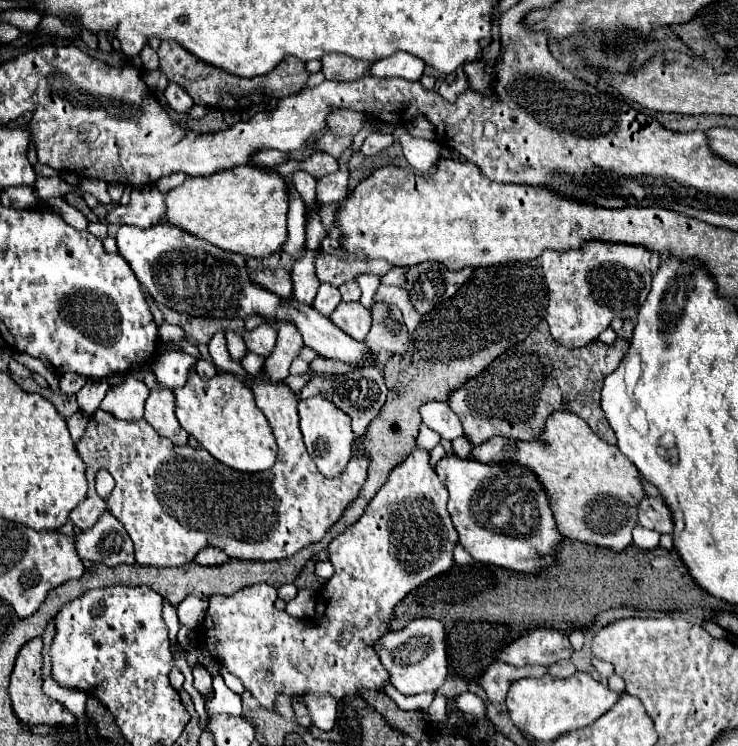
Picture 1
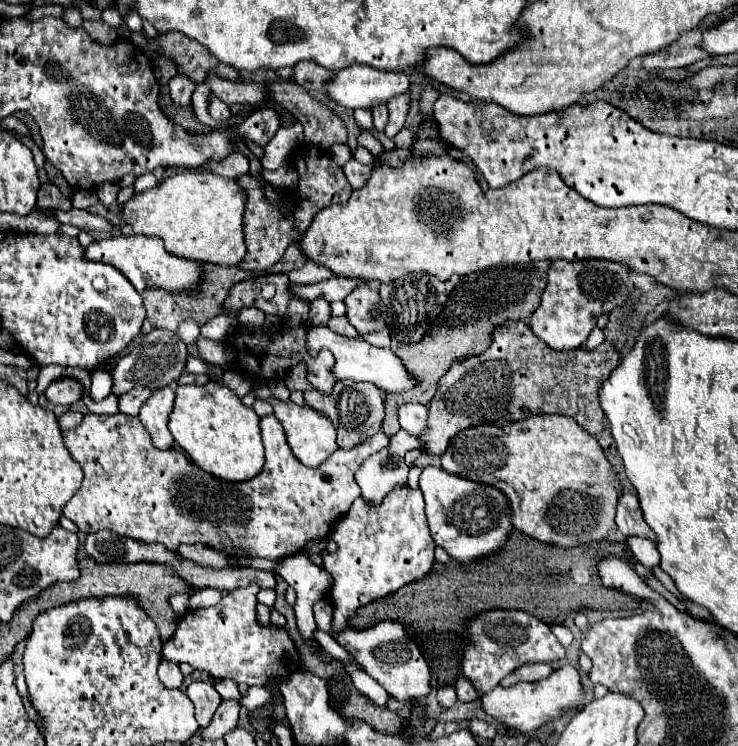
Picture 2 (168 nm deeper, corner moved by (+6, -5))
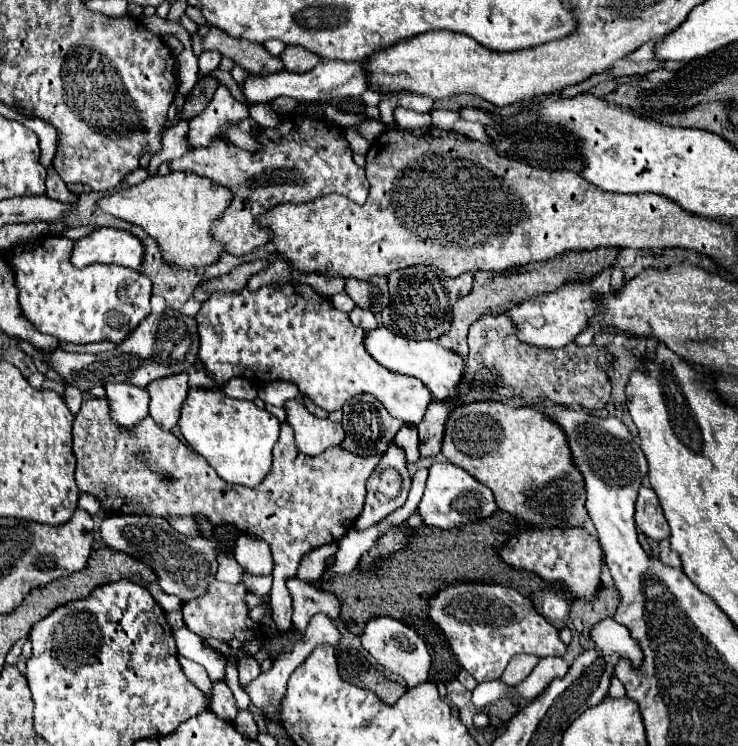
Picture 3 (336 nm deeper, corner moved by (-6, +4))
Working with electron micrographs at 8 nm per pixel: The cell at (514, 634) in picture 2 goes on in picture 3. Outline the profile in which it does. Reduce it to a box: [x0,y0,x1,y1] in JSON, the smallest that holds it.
[428,583,566,681]

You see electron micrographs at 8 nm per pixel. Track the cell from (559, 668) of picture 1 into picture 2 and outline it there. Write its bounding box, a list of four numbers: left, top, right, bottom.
[500,664,552,686]

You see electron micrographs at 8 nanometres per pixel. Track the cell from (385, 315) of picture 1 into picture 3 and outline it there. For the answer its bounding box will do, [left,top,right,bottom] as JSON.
[344,275,388,313]

